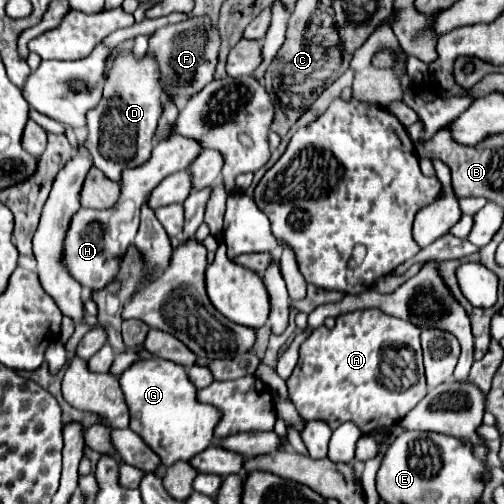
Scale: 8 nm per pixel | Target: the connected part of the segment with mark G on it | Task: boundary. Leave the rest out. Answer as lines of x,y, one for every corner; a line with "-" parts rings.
162,358
136,360
118,378
130,411
129,427
160,456
164,466
178,460
190,460
212,442
212,430
218,424
218,410
196,402
196,388
186,376
186,368

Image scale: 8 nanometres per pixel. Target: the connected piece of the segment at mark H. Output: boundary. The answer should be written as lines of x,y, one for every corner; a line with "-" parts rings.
170,136
168,140
158,140
154,144
152,156
148,162
126,168
120,180
120,200
110,210
78,210
72,218
66,242
64,242
64,264
72,272
72,276
86,286
88,290
104,288
114,274
118,272
118,264
128,244
132,244
138,232
138,216
140,208
150,196
150,192
170,174
186,170
192,160
198,156
200,144
196,140
188,140
184,136

